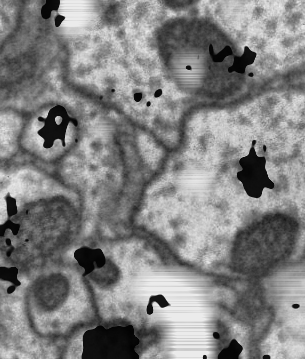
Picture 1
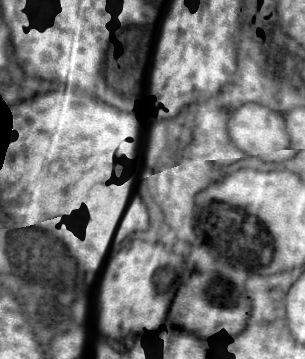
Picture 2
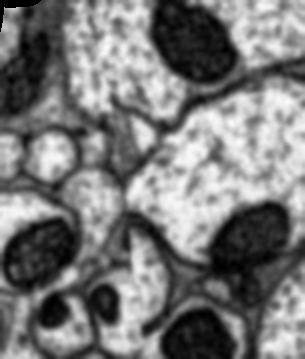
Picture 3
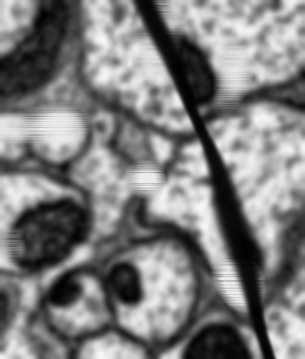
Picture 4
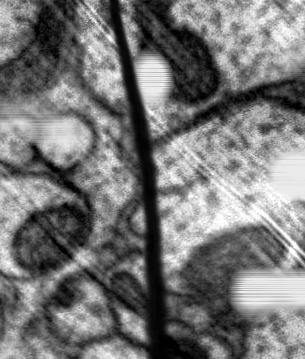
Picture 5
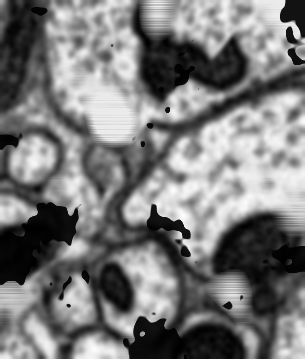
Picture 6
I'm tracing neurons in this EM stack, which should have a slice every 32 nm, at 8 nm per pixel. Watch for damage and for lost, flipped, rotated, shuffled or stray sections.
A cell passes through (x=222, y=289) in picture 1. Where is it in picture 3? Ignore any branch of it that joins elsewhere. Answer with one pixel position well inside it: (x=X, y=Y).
(x=219, y=289)

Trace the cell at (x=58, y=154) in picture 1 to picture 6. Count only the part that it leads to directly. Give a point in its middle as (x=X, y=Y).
(x=31, y=159)

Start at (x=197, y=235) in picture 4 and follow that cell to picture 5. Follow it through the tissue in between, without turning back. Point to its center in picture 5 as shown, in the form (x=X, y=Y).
(x=220, y=208)

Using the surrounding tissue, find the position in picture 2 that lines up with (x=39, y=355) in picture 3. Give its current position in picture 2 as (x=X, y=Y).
(x=239, y=338)

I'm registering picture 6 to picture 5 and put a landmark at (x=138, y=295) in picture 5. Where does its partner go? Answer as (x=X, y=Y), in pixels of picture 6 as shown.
(x=123, y=285)

